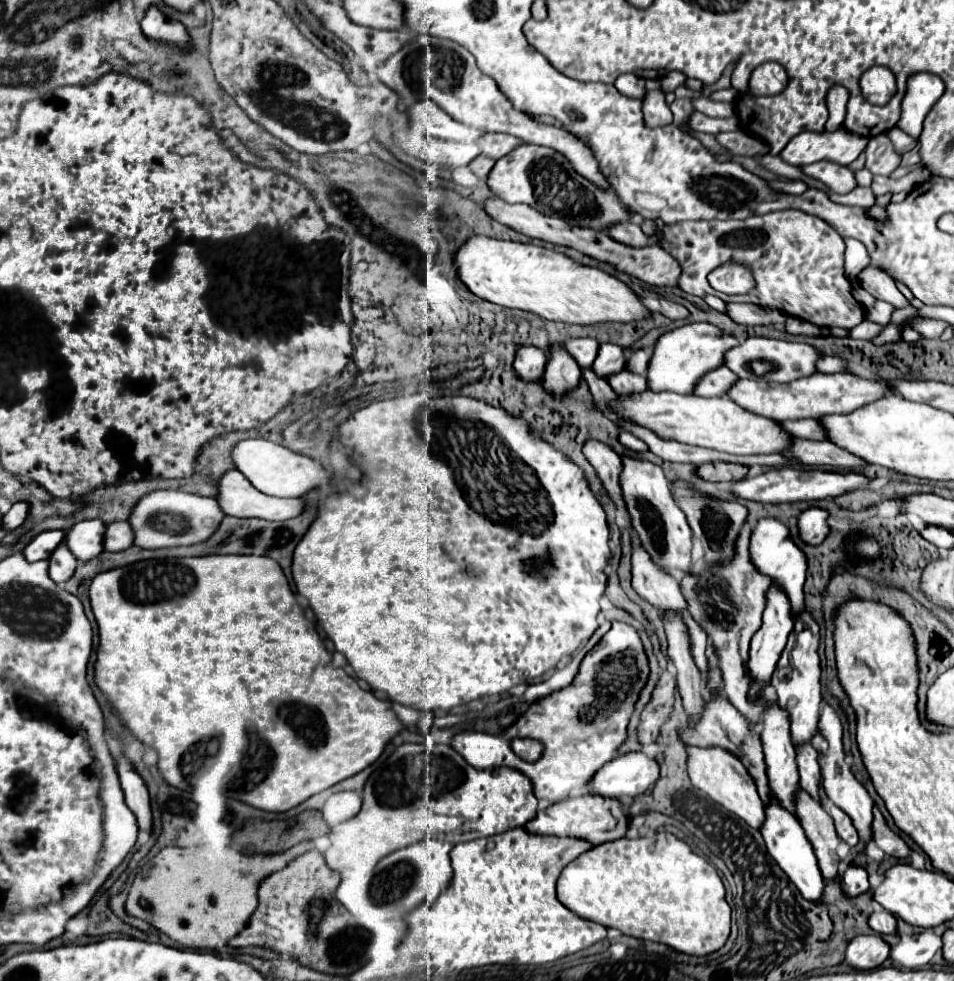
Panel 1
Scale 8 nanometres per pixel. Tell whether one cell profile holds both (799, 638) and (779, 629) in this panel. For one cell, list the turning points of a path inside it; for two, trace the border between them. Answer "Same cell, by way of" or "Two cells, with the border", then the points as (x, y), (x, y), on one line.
Two cells, with the border (769, 688), (777, 662), (787, 645), (789, 634), (794, 628), (794, 617)

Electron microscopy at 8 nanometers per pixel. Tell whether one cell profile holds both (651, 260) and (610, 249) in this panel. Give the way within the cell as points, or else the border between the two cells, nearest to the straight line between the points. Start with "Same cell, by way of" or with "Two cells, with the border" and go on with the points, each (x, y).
Same cell, by way of (637, 264)

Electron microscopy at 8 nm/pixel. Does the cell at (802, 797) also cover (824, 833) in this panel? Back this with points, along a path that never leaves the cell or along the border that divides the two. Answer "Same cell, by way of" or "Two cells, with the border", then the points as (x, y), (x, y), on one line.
Same cell, by way of (819, 815)

